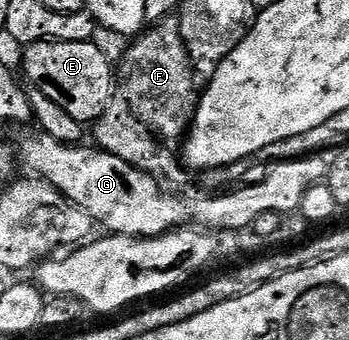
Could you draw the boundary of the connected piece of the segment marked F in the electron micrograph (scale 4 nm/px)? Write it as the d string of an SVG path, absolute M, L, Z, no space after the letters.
M163 20L133 39L120 66L120 94L127 104L137 110L139 118L167 143L185 139L194 113L198 111L199 91L194 91L194 68L182 39L177 21Z

